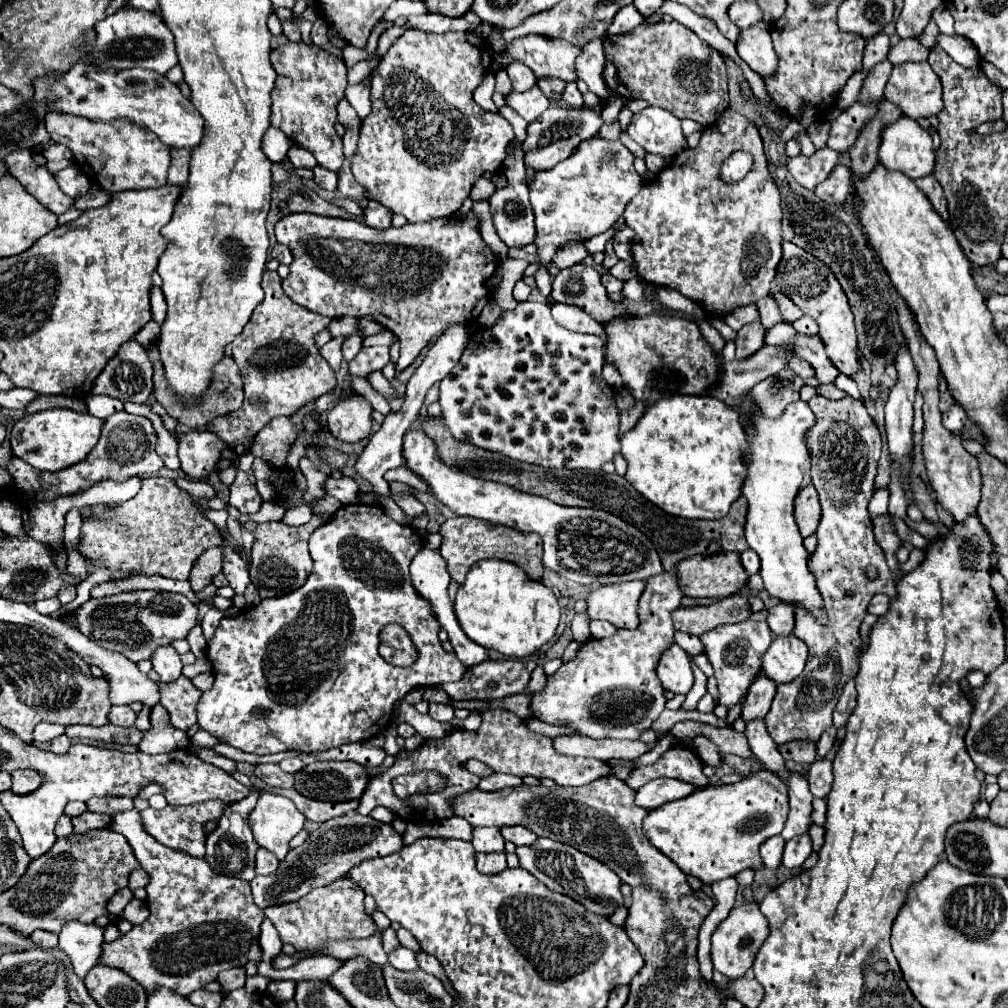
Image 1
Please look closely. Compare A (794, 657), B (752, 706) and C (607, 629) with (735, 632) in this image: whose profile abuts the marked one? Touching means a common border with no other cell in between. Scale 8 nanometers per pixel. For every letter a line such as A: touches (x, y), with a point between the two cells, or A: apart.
A: touches (763, 654)
B: touches (752, 682)
C: apart

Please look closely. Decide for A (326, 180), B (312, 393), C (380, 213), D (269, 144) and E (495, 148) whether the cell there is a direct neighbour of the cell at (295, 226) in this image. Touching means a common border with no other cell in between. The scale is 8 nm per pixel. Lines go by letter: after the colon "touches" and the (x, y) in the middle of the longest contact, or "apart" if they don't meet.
A: apart
B: touches (301, 305)
C: touches (374, 226)
D: apart
E: touches (433, 219)

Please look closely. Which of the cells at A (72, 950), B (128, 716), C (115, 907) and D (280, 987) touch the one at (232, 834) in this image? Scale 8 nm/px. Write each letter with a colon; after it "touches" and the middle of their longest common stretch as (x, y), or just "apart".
A: apart
B: apart
C: apart
D: apart

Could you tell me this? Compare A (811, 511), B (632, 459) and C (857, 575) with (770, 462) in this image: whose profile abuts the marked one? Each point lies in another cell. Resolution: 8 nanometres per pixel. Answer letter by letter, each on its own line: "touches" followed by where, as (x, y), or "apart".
A: touches (794, 514)
B: touches (743, 455)
C: touches (820, 597)

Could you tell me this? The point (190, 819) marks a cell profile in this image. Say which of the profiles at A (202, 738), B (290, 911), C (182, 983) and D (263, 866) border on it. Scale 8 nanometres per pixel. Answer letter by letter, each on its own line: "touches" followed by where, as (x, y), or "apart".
A: apart
B: apart
C: touches (163, 843)
D: apart

